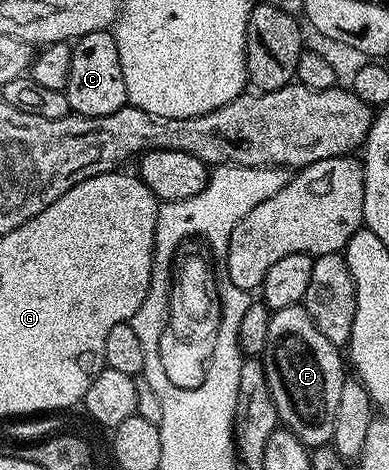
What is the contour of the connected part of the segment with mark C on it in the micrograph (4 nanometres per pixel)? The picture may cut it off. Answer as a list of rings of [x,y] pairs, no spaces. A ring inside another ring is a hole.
[[[102,29],[78,38],[71,45],[69,83],[65,90],[71,113],[81,117],[113,115],[128,104],[125,75],[121,75],[121,55],[117,55],[114,32]]]

